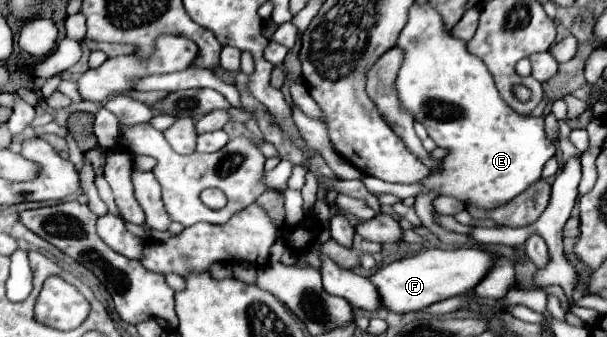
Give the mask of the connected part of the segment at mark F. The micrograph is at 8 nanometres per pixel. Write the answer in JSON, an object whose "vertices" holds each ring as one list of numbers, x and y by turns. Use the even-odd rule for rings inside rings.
{"vertices":[[428,248,416,256,408,256,388,266,380,266,380,270,368,278,378,288,378,296,382,300,384,310,394,314,406,314,406,312,418,312,434,302,446,300,450,296,460,296,472,290,490,270,492,262,494,262,492,254,480,248,458,248,458,250]]}

